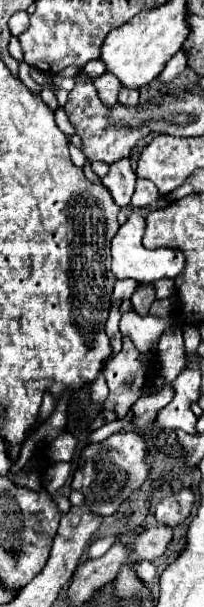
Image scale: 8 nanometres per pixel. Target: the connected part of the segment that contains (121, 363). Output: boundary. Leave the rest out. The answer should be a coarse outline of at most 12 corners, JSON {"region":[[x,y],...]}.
{"region":[[123,349],[105,363],[103,407],[121,419],[143,395],[141,353]]}

